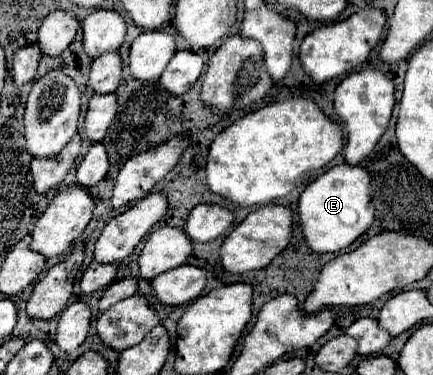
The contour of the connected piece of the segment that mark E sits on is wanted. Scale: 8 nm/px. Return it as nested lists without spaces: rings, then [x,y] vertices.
[[[333,166],[315,178],[299,196],[297,204],[299,228],[307,248],[315,254],[341,252],[355,242],[373,222],[375,206],[371,194],[371,178],[361,166]]]

